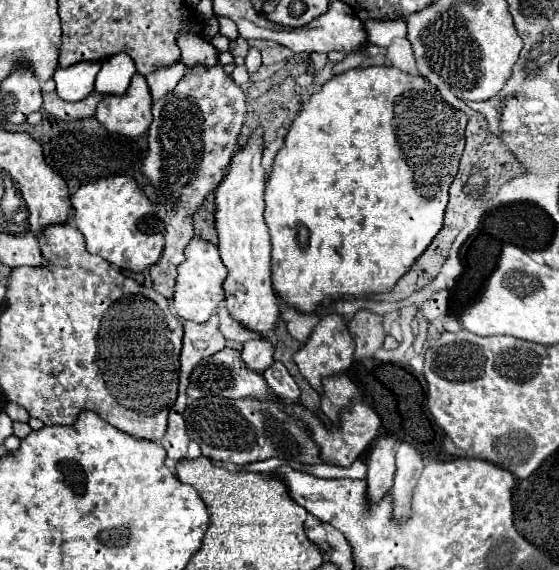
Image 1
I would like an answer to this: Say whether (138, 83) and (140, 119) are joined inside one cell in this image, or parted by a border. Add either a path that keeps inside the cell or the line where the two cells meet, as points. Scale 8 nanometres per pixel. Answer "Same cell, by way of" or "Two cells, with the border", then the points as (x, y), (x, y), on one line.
Same cell, by way of (141, 108), (139, 118)

